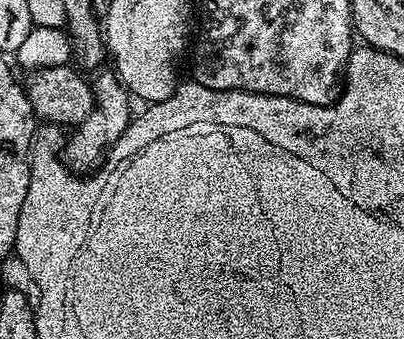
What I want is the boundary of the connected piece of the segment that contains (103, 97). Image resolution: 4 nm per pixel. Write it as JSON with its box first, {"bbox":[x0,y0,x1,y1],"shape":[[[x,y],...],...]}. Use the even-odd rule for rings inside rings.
{"bbox":[62,70,134,174],"shape":[[[100,70],[95,73],[95,76],[97,75],[96,80],[94,76],[96,108],[90,110],[86,122],[75,125],[71,129],[72,137],[69,140],[67,137],[62,148],[64,163],[77,174],[91,174],[98,171],[99,168],[103,168],[110,156],[110,146],[120,141],[122,134],[134,119],[134,111],[132,112],[133,101],[130,99],[128,89],[124,87],[115,71],[104,71]]]}

